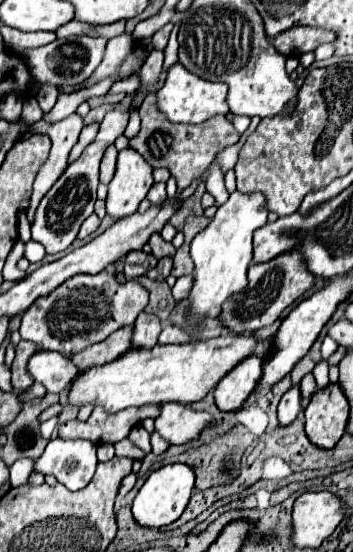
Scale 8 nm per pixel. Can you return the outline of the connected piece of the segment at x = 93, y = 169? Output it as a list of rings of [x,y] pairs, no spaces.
[[[174,26],[172,30],[172,36],[170,36],[170,42],[164,50],[166,58],[164,58],[164,68],[162,68],[162,74],[158,78],[158,82],[154,86],[150,86],[148,90],[138,90],[132,94],[132,102],[128,106],[128,112],[122,112],[118,108],[110,110],[104,120],[100,122],[100,130],[98,130],[98,136],[94,138],[92,144],[88,144],[82,152],[82,156],[72,162],[66,172],[58,178],[58,182],[50,188],[50,192],[42,198],[38,210],[36,210],[36,218],[34,218],[34,224],[32,224],[32,240],[34,242],[40,242],[44,248],[46,248],[46,254],[56,254],[56,252],[64,252],[76,238],[82,222],[94,212],[94,202],[96,202],[96,186],[98,186],[98,166],[100,166],[100,160],[102,160],[102,154],[104,150],[114,144],[114,140],[124,134],[124,128],[128,124],[128,118],[130,118],[130,112],[132,110],[138,110],[142,100],[158,90],[158,86],[162,84],[162,78],[166,78],[166,70],[170,66],[174,66],[174,62],[178,62],[178,42],[176,42],[176,34],[178,34],[178,26]]]

